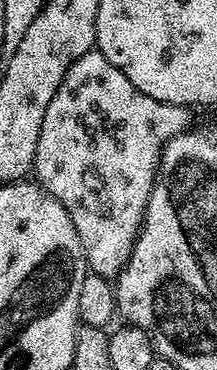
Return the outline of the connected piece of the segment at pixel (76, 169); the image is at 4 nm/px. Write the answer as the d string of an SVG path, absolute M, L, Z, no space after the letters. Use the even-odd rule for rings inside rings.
M91 50L68 66L64 82L56 94L52 94L48 110L44 110L32 172L43 190L68 210L68 218L72 218L72 226L76 226L76 234L80 236L89 271L107 278L117 278L122 273L134 239L142 229L142 219L146 217L162 148L172 137L191 127L190 116L191 109L183 105L161 104L156 98L148 98L148 94L136 90L102 52Z

